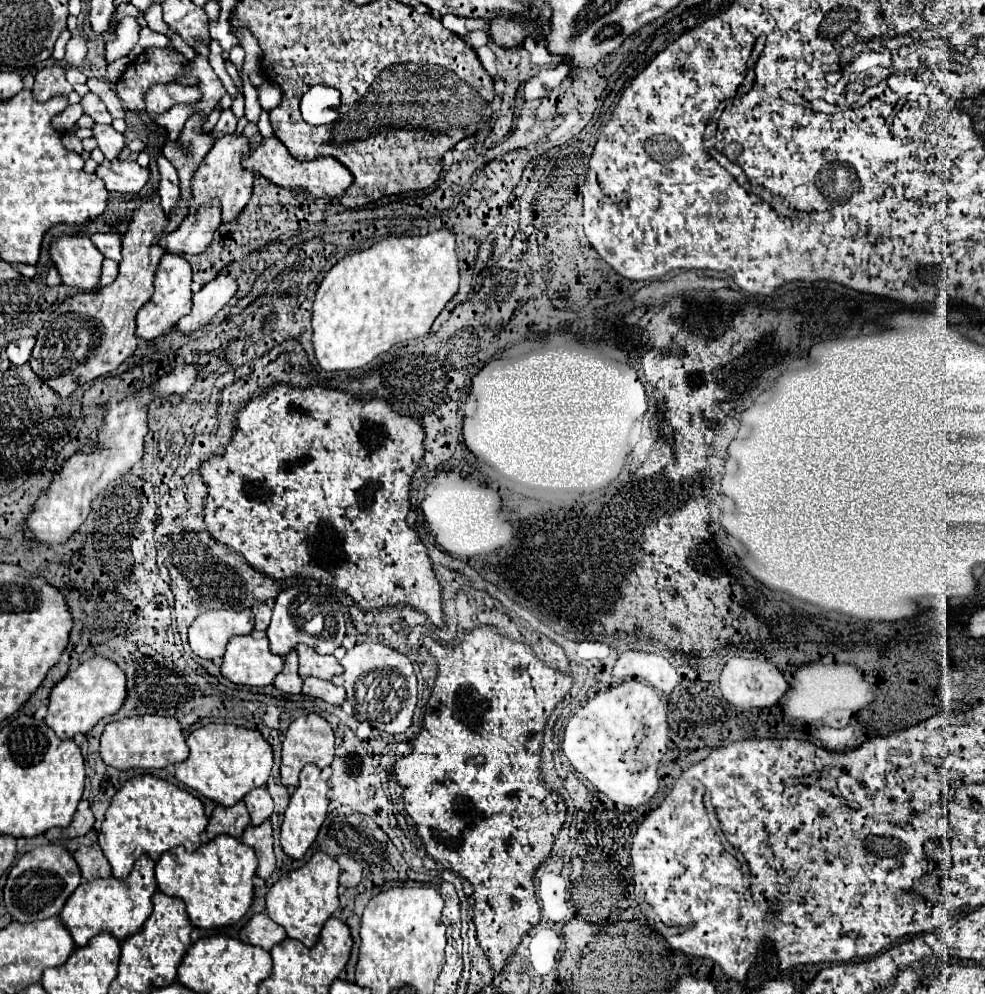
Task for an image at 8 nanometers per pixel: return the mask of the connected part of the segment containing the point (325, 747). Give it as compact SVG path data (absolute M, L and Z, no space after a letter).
M316 713L302 715L298 717L286 731L284 743L282 743L282 765L280 765L280 775L282 775L282 785L284 787L298 787L298 775L304 765L314 763L320 769L328 767L334 759L334 731L326 719L322 719Z

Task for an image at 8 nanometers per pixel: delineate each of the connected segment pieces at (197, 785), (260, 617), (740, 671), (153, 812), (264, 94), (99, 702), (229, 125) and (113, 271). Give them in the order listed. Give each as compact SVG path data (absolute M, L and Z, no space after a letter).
M206 725L192 731L186 743L190 747L190 757L174 765L176 779L224 807L236 805L248 791L266 785L274 765L270 743L254 729L236 725Z
M258 603L256 609L252 609L252 611L254 611L254 617L256 617L256 625L254 625L254 629L256 629L256 631L266 631L268 625L270 625L270 617L272 617L270 607Z
M732 657L722 675L720 675L720 691L722 697L742 709L752 709L752 707L774 707L782 701L782 697L788 693L790 685L784 679L784 675L770 663L762 659L744 659L744 657Z
M140 775L126 781L114 795L102 823L98 845L112 867L112 875L126 879L140 855L148 855L152 861L158 861L164 851L176 845L182 845L188 851L198 849L202 845L200 837L206 825L208 817L204 815L204 807L198 797L168 781L152 775Z
M264 81L262 85L258 85L256 91L258 91L258 103L260 103L262 109L266 109L266 111L278 107L278 103L282 101L282 91L280 91L280 87L274 85L274 83L270 83L270 81Z
M92 657L54 685L44 721L60 739L74 739L78 733L88 735L100 719L118 713L120 707L124 705L124 699L126 699L124 671L106 657Z
M226 109L226 111L222 111L220 113L220 119L218 119L218 123L216 123L216 127L212 129L212 135L214 135L214 139L216 137L224 137L224 135L228 135L228 133L234 133L236 131L236 117L234 117L234 113L230 111L230 109Z
M104 259L100 285L102 285L102 287L106 287L106 285L110 285L116 277L118 277L118 263L116 263L116 261L112 261L112 259Z

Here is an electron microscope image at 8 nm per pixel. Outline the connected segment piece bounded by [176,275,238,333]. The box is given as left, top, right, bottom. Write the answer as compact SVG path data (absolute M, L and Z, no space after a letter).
M218 275L214 281L206 283L198 293L194 293L194 307L188 315L178 321L178 329L192 333L210 323L210 319L234 297L238 285L232 277Z

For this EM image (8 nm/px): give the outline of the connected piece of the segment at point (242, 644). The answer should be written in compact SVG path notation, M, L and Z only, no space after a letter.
M232 637L222 659L222 675L234 685L266 687L284 669L284 659L268 649L268 637Z

